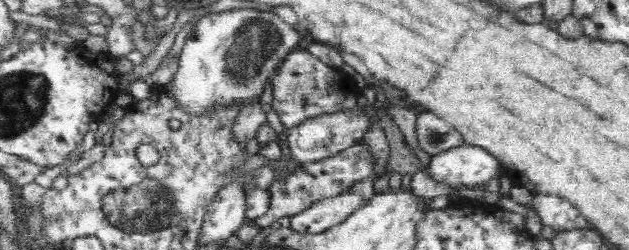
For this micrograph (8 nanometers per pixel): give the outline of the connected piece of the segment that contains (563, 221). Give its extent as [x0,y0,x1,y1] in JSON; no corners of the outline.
[531,194,588,232]

